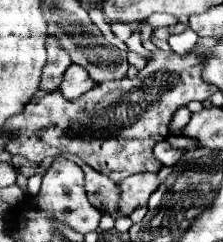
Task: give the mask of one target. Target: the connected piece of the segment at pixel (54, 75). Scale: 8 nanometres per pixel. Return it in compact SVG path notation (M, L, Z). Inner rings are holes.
M54 39L46 41L46 49L48 49L48 63L42 71L40 89L42 91L54 91L54 89L58 89L58 83L62 81L64 69L70 65L70 57L66 55L66 51L62 51L58 47L58 43L54 43Z

